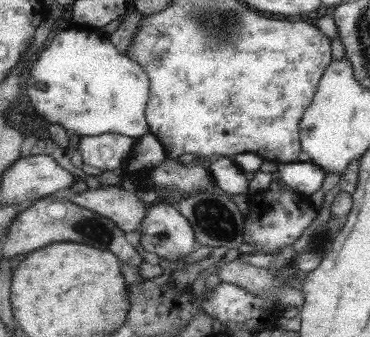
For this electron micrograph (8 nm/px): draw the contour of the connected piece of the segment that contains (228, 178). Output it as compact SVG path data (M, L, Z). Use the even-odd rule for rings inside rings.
M218 159L210 167L210 175L214 185L217 185L224 193L242 195L248 193L248 182L244 172L230 159Z

